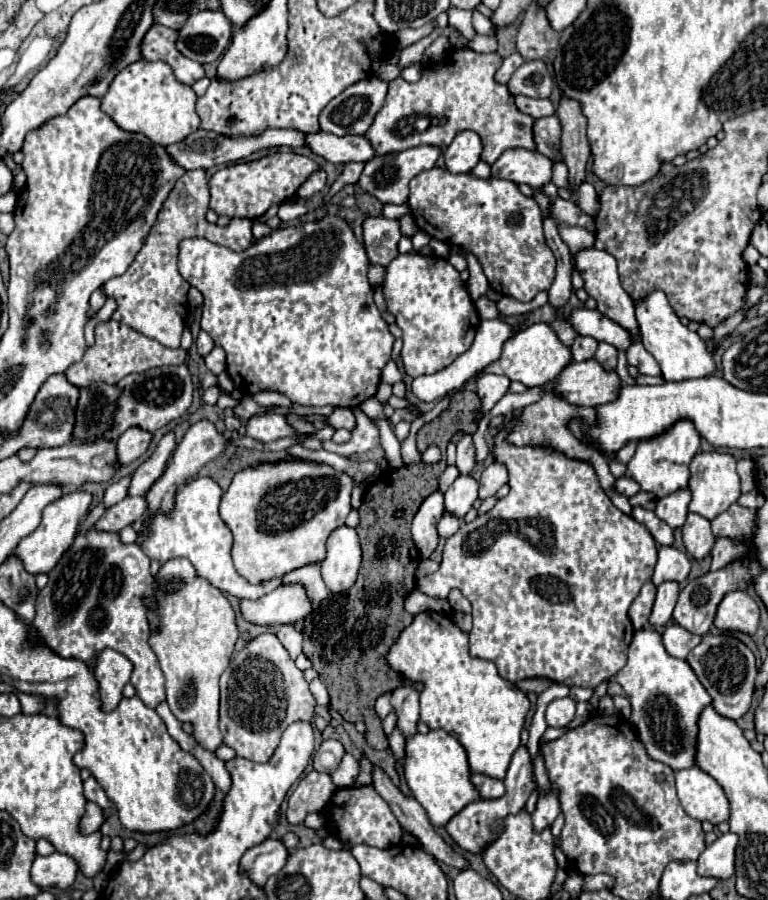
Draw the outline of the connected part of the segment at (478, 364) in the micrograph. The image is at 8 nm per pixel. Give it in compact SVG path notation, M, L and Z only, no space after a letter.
M483 320L483 322L479 324L477 336L475 336L475 340L473 340L473 346L471 346L467 352L463 352L463 354L461 354L451 366L447 366L445 370L439 370L437 374L429 374L429 376L415 378L413 384L411 384L411 390L413 390L413 392L417 394L417 398L423 400L423 402L433 402L433 400L443 398L443 396L447 396L447 394L451 394L451 392L461 390L461 388L465 386L465 382L469 382L471 376L473 376L477 370L485 368L487 364L495 362L495 360L501 356L503 342L509 340L509 338L513 336L513 332L515 332L515 330L513 330L509 324L505 324L503 320Z

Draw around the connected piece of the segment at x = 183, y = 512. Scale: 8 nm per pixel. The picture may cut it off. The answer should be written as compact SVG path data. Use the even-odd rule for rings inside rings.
M195 478L187 482L175 496L173 516L163 516L159 512L155 514L153 522L149 524L151 534L141 542L141 550L149 558L159 560L161 564L171 558L189 558L197 574L213 582L213 586L217 586L221 592L233 594L237 598L257 600L273 592L281 584L281 578L271 578L253 586L235 570L231 560L233 536L229 534L229 528L223 524L219 516L219 500L221 488L211 478Z

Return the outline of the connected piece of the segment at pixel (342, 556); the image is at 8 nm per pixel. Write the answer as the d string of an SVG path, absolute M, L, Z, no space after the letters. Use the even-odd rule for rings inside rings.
M351 526L335 528L327 538L327 556L321 562L321 574L331 592L343 592L357 580L361 564L361 546L357 530Z

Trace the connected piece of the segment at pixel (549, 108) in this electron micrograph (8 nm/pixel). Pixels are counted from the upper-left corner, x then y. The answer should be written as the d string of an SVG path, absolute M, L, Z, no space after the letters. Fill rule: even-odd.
M515 96L515 104L517 104L517 108L519 108L523 114L533 116L535 120L537 120L537 118L543 118L543 116L551 116L551 114L555 114L555 106L551 104L549 98Z

